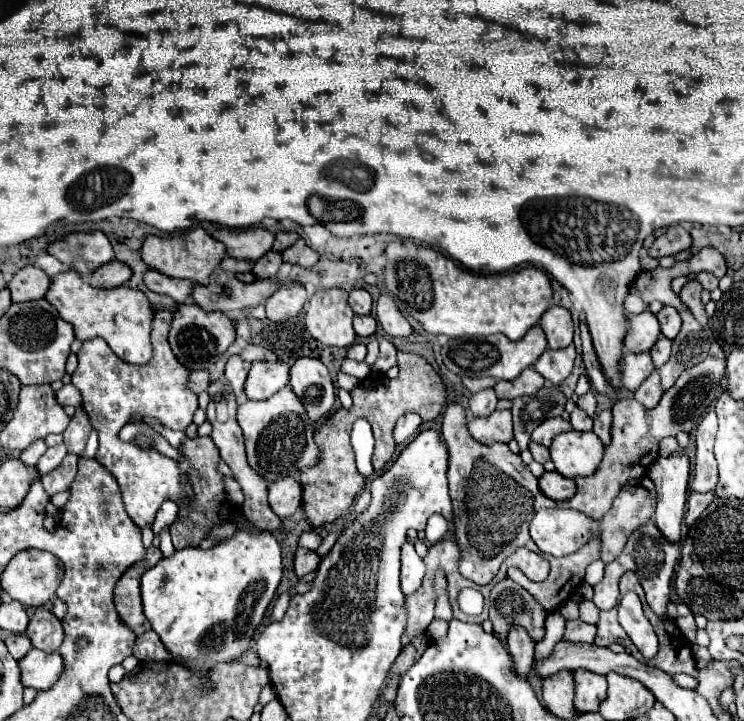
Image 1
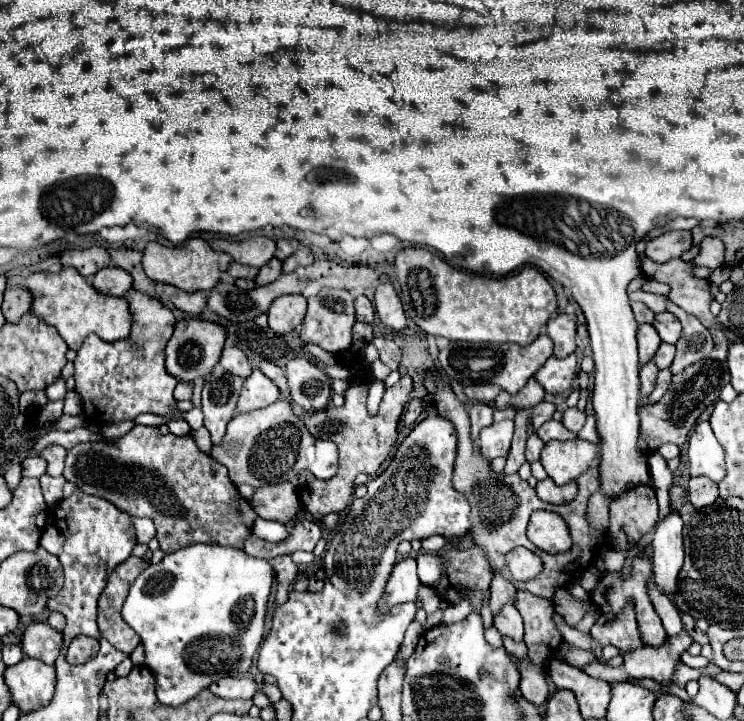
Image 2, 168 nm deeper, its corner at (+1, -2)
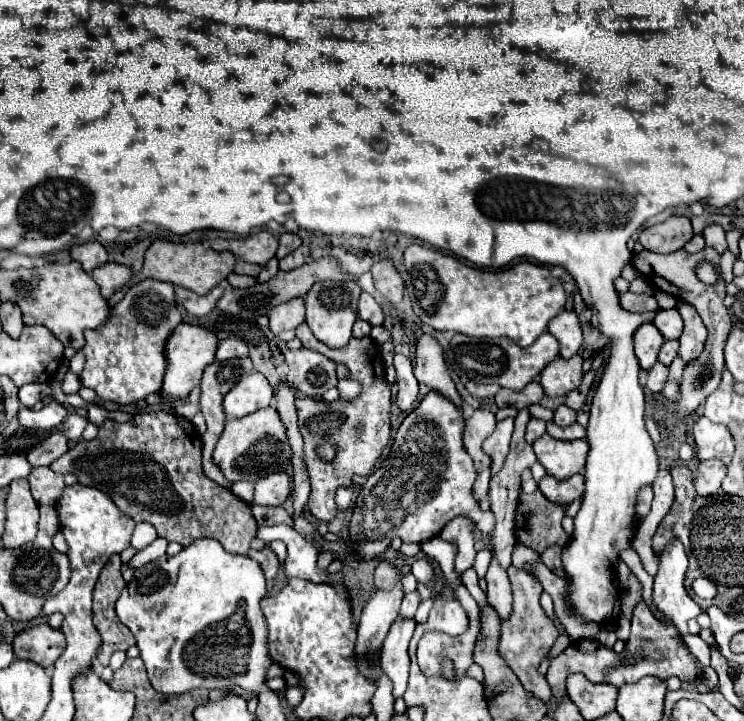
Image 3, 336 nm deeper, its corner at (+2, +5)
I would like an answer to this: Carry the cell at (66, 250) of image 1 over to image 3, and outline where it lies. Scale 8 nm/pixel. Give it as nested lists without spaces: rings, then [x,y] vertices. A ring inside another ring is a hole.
[[[87,242],[71,248],[71,258],[81,262],[85,272],[91,272],[97,266],[103,266],[107,262],[107,250],[99,242]]]

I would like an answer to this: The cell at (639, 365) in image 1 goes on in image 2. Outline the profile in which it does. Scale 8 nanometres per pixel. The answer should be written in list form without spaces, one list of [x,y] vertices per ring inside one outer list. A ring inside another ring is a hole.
[[[652,361],[640,367],[640,395],[642,397],[648,397],[652,393],[654,383],[656,383],[656,375],[658,375],[658,367]]]

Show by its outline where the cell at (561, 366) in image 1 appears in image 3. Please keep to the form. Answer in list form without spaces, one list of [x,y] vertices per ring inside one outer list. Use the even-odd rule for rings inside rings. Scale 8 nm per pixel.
[[[577,354],[571,360],[557,358],[551,362],[539,376],[539,382],[547,396],[567,396],[575,388],[579,388],[583,378],[583,358]]]

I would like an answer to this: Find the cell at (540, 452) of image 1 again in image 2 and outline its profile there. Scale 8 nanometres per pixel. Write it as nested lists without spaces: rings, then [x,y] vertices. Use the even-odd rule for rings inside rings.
[[[530,435],[528,437],[528,445],[526,445],[526,461],[534,463],[540,461],[540,451],[544,447],[544,441],[538,435]]]

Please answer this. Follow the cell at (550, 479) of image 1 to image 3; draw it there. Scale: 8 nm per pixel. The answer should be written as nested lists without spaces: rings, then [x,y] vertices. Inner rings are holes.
[[[575,474],[575,476],[565,478],[565,480],[545,476],[539,482],[539,490],[545,494],[547,500],[551,500],[555,504],[565,504],[565,506],[571,504],[575,498],[581,498],[583,488],[585,488],[585,478],[581,474]]]

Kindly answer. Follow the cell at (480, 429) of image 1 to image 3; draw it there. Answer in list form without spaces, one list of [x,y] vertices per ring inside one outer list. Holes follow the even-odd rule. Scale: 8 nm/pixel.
[[[505,418],[503,422],[497,422],[495,432],[483,442],[483,452],[493,458],[491,464],[491,474],[499,472],[499,468],[505,462],[505,456],[509,452],[509,442],[513,434],[513,418]]]

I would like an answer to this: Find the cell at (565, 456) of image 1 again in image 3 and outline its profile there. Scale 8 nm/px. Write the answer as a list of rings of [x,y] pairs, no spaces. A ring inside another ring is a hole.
[[[543,434],[533,442],[533,452],[547,470],[547,474],[551,474],[557,480],[563,480],[583,470],[589,444],[587,440],[563,442],[551,438],[549,434]]]

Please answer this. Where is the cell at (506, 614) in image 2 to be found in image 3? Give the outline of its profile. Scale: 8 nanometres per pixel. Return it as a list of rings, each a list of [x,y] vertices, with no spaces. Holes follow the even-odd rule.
[[[491,560],[487,570],[487,600],[497,610],[499,618],[507,618],[511,614],[511,584],[507,572]]]

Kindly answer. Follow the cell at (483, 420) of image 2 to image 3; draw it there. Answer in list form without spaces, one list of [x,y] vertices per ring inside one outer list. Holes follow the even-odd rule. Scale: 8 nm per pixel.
[[[481,408],[481,410],[475,410],[473,416],[465,422],[465,434],[463,434],[463,446],[467,450],[467,454],[473,458],[475,462],[475,470],[481,472],[485,468],[491,466],[491,458],[481,450],[481,444],[487,436],[491,436],[491,432],[495,430],[495,416],[491,410],[487,408]]]

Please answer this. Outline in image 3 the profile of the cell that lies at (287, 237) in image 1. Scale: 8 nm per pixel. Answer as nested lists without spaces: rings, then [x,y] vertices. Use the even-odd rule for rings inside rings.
[[[281,234],[281,238],[279,238],[279,250],[277,250],[277,258],[281,260],[283,256],[287,256],[287,254],[291,254],[293,250],[297,250],[299,246],[303,244],[303,240],[297,236],[297,234]]]

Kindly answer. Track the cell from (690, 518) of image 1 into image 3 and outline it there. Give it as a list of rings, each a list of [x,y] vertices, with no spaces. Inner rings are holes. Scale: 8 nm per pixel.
[[[705,460],[699,464],[695,474],[695,488],[699,496],[711,496],[717,494],[721,488],[721,482],[727,474],[727,466],[721,464],[721,460]]]

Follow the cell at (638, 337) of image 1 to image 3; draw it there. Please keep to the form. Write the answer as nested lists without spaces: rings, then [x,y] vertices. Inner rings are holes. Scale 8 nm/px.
[[[651,322],[641,324],[635,330],[633,346],[635,346],[635,356],[639,360],[641,370],[647,370],[647,368],[651,368],[657,362],[657,354],[659,354],[659,348],[661,348],[663,342],[665,342],[663,334]]]

